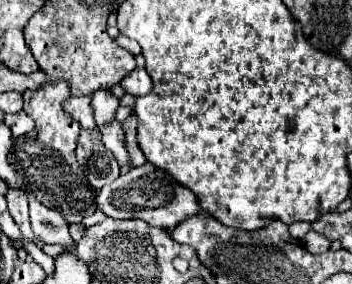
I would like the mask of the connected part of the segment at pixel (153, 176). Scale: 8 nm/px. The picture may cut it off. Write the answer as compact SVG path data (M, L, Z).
M151 163L123 171L111 185L99 191L97 207L113 219L143 219L153 227L163 229L173 229L187 217L201 213L199 197L189 187L183 187L169 173Z

